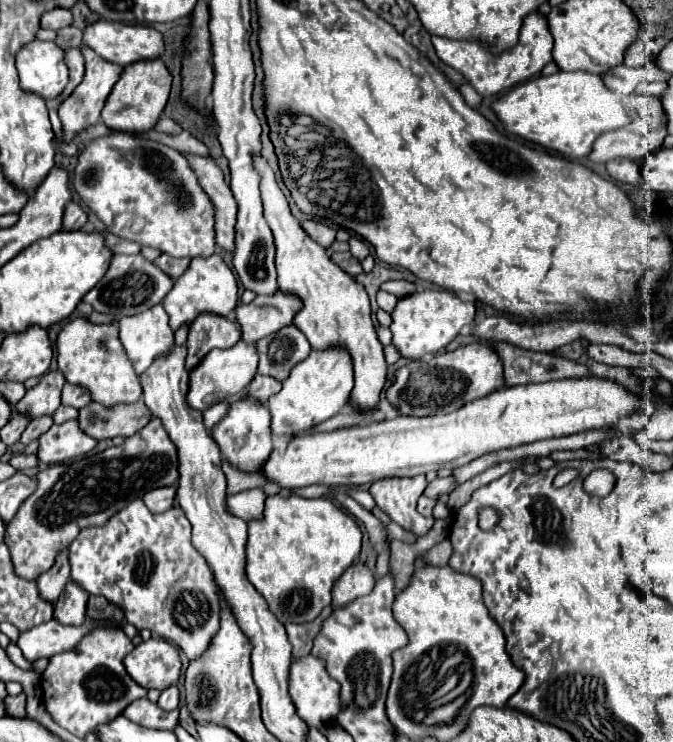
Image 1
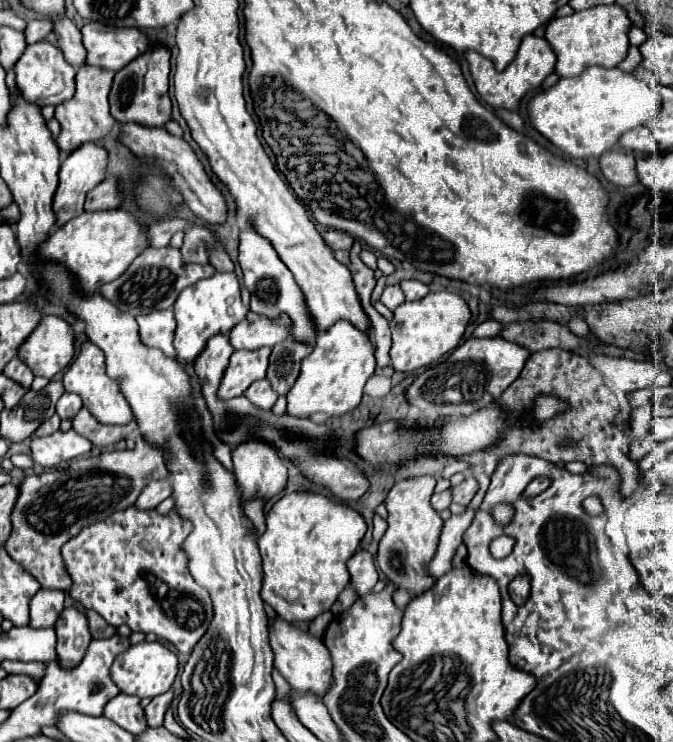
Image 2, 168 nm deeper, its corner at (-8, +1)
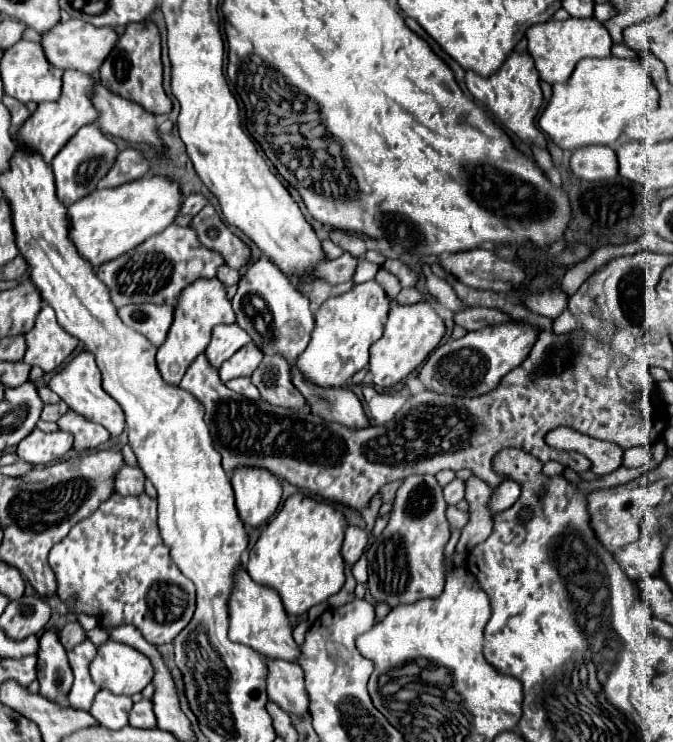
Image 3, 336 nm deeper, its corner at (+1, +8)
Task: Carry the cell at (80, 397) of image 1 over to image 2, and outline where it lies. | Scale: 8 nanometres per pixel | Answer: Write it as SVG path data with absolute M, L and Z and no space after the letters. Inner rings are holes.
M66 392L58 404L56 404L56 414L60 418L72 418L74 414L78 414L78 410L82 408L82 398L78 394L72 394L72 392Z

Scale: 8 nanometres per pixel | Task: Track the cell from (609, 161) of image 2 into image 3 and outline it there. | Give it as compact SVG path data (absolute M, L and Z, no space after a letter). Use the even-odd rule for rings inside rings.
M589 145L575 149L571 155L571 171L585 181L611 179L617 175L615 151L607 145Z

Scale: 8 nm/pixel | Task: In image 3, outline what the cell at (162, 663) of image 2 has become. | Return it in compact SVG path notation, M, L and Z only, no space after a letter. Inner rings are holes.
M107 641L97 647L97 657L89 665L89 673L101 689L129 697L141 693L153 679L149 659L137 649L115 641Z

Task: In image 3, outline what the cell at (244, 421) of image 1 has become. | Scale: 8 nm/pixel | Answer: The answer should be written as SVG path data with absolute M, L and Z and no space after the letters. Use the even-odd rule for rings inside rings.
M237 469L231 477L235 505L249 529L267 525L281 503L281 483L265 469Z

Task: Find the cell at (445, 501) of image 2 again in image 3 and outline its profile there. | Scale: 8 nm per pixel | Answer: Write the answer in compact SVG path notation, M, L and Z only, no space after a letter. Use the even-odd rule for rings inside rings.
M453 479L445 489L443 489L445 501L449 505L457 505L459 501L465 499L465 481L463 479Z

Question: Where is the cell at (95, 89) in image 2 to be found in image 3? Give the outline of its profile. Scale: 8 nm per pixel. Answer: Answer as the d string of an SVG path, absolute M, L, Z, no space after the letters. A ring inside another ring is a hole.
M65 71L61 99L53 101L53 103L37 105L35 113L31 113L29 119L13 133L13 143L21 149L39 153L43 157L43 161L49 165L51 159L63 149L63 145L77 133L77 129L81 125L93 123L97 119L97 109L93 107L91 95L89 95L91 89L93 89L93 81L89 75L77 73L77 71Z

